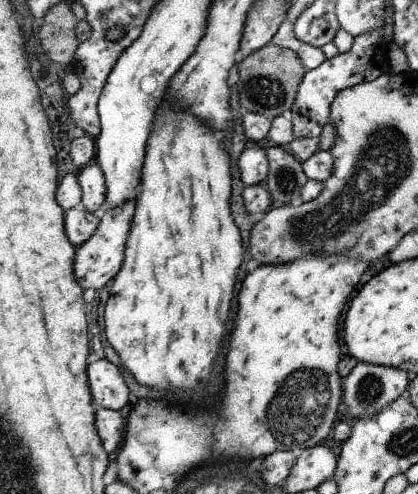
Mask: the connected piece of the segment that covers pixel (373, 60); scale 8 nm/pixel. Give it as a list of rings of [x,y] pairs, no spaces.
[[[382,30],[362,34],[354,38],[350,51],[326,58],[321,66],[310,70],[298,87],[296,101],[291,110],[293,136],[298,139],[318,138],[323,127],[331,119],[332,100],[343,89],[374,81],[380,75],[390,72],[388,62],[389,38],[382,35]]]

